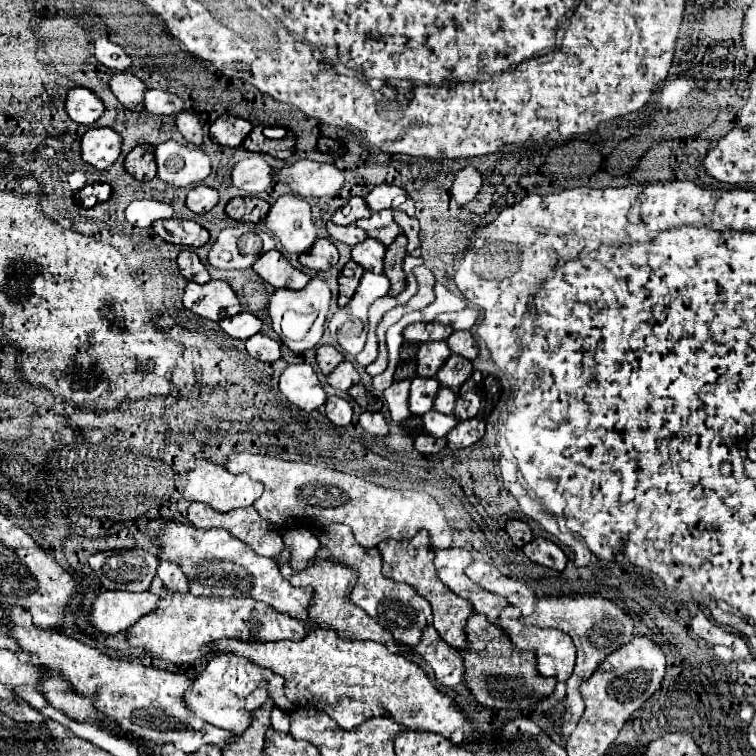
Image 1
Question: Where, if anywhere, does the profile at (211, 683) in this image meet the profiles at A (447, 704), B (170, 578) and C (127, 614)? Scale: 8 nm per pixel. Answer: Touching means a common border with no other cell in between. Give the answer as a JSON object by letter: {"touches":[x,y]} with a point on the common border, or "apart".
{"A":{"touches":[262,667]},"B":"apart","C":"apart"}

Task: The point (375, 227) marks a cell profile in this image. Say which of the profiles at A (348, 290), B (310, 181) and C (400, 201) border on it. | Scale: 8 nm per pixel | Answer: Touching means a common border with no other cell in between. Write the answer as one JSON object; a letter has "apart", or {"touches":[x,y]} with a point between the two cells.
{"A":"apart","B":"apart","C":{"touches":[384,209]}}

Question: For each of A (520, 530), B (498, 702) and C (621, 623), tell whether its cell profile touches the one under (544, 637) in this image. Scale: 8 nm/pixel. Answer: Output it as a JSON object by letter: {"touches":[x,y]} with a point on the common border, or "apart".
{"A":"apart","B":{"touches":[523,651]},"C":{"touches":[550,627]}}

